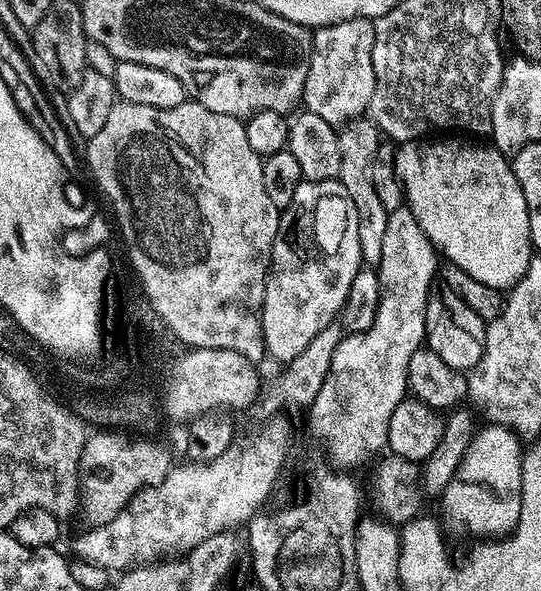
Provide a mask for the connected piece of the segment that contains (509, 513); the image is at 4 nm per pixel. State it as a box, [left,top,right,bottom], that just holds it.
[441,423,524,534]

